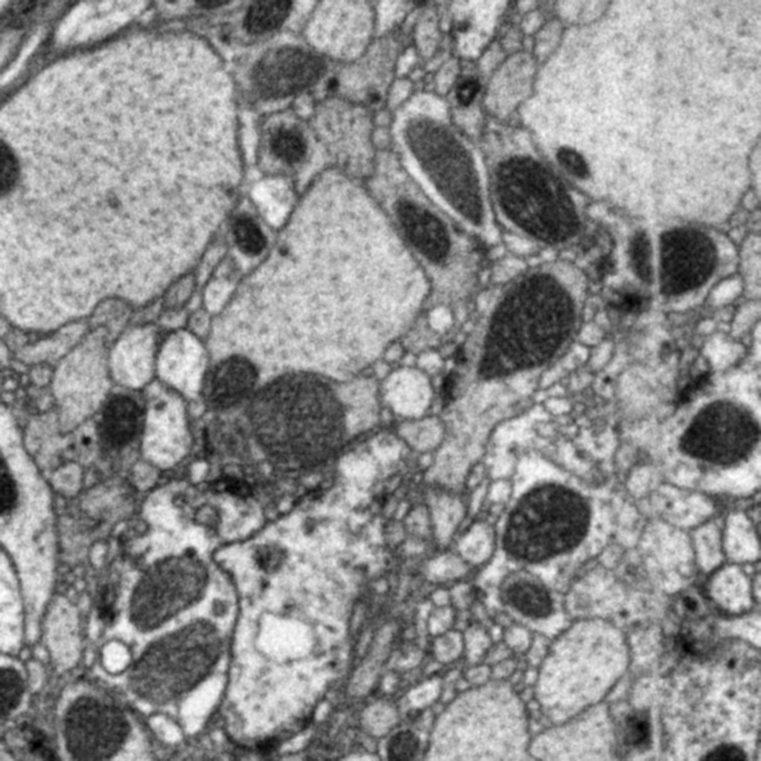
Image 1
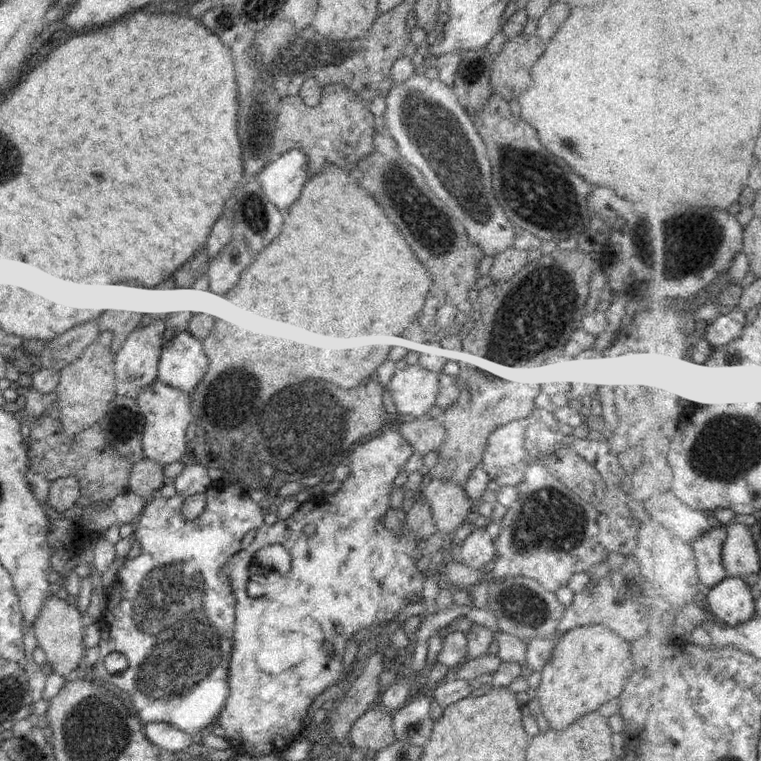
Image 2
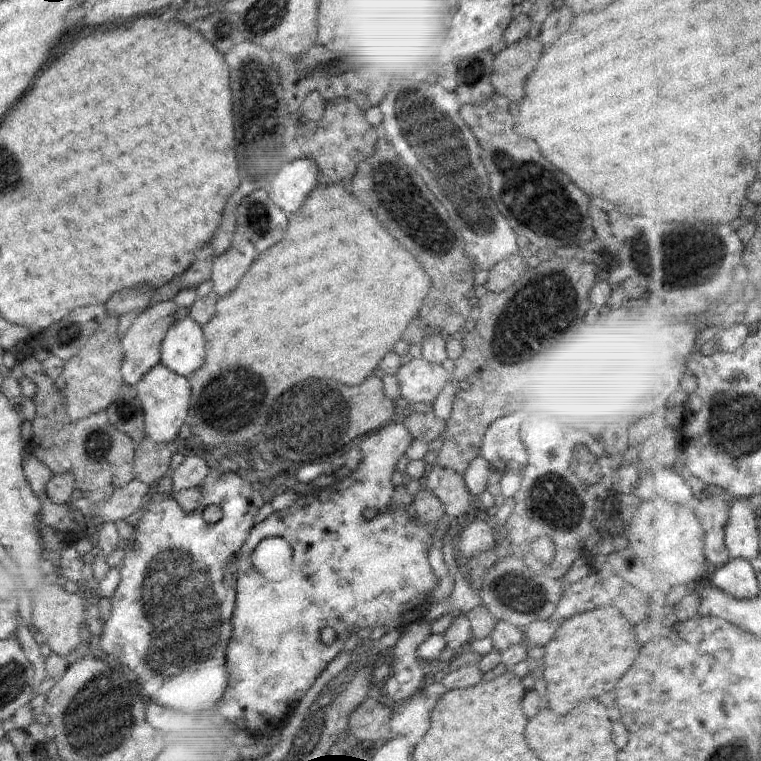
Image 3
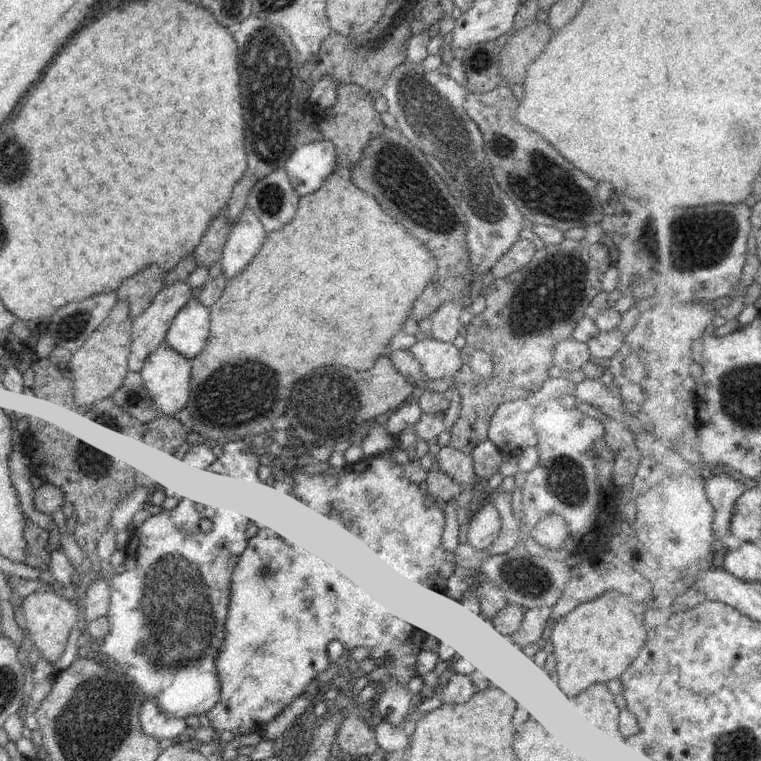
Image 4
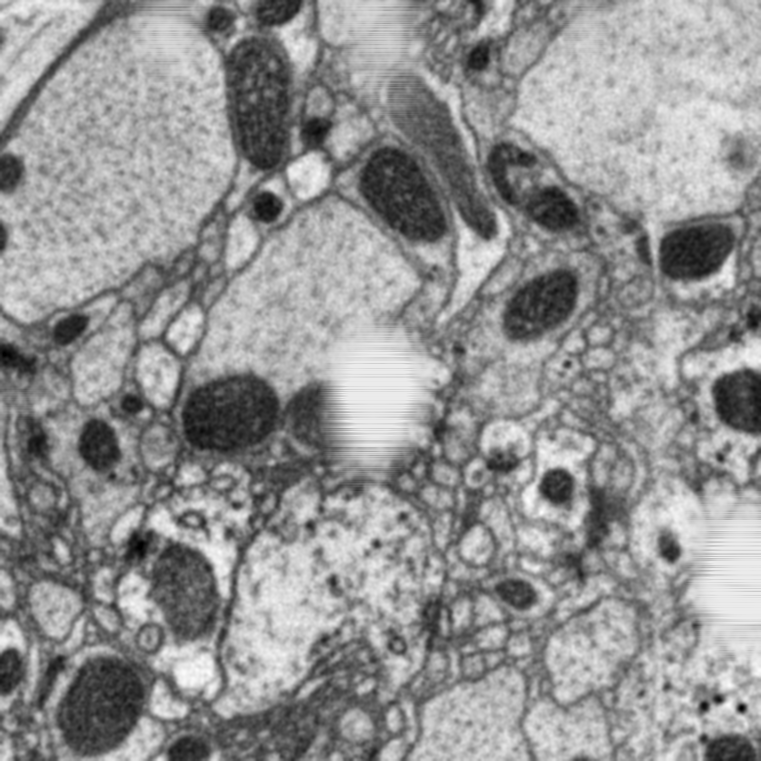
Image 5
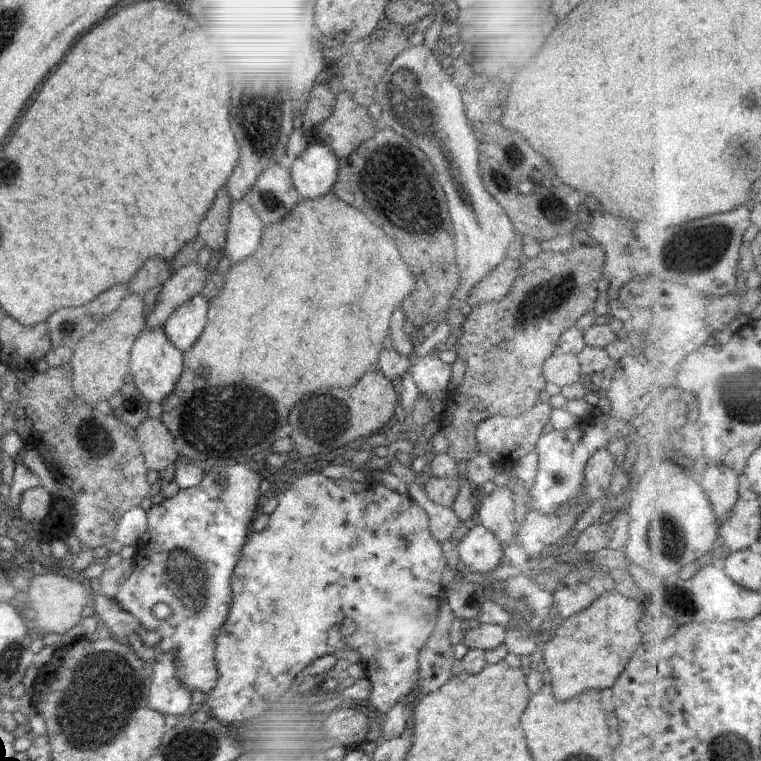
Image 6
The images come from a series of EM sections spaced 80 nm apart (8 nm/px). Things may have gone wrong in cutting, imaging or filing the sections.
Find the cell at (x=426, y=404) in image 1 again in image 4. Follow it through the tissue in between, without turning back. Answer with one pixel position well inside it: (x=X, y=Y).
(x=440, y=360)

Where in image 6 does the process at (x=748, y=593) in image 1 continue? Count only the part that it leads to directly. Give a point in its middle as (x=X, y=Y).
(x=751, y=569)

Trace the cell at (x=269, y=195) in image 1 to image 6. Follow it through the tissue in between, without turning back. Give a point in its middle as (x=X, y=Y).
(x=314, y=173)

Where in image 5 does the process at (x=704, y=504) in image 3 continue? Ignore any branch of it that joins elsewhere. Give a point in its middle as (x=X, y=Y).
(x=721, y=492)

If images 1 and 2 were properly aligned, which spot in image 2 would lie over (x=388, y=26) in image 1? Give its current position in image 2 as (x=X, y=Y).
(x=389, y=14)

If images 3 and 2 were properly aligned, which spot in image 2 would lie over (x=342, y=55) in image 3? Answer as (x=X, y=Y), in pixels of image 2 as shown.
(x=343, y=42)

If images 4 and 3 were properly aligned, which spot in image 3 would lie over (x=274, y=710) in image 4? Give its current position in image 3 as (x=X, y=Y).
(x=280, y=700)

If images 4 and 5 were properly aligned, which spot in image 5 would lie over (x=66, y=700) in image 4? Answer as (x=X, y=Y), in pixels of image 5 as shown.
(x=73, y=689)

